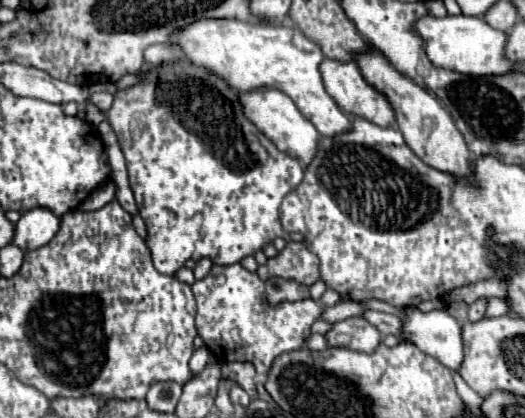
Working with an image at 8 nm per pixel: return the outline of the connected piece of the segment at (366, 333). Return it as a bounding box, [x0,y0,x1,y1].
[326,316,380,354]

